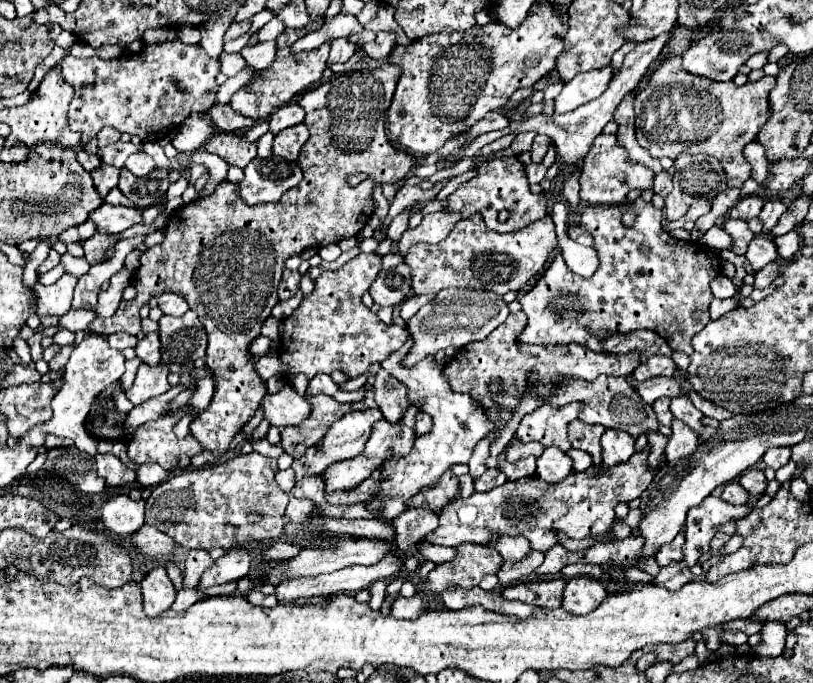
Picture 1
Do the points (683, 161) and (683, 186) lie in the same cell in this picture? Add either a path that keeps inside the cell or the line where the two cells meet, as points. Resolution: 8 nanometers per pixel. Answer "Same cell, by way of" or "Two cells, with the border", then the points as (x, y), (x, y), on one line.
Same cell, by way of (695, 176)

